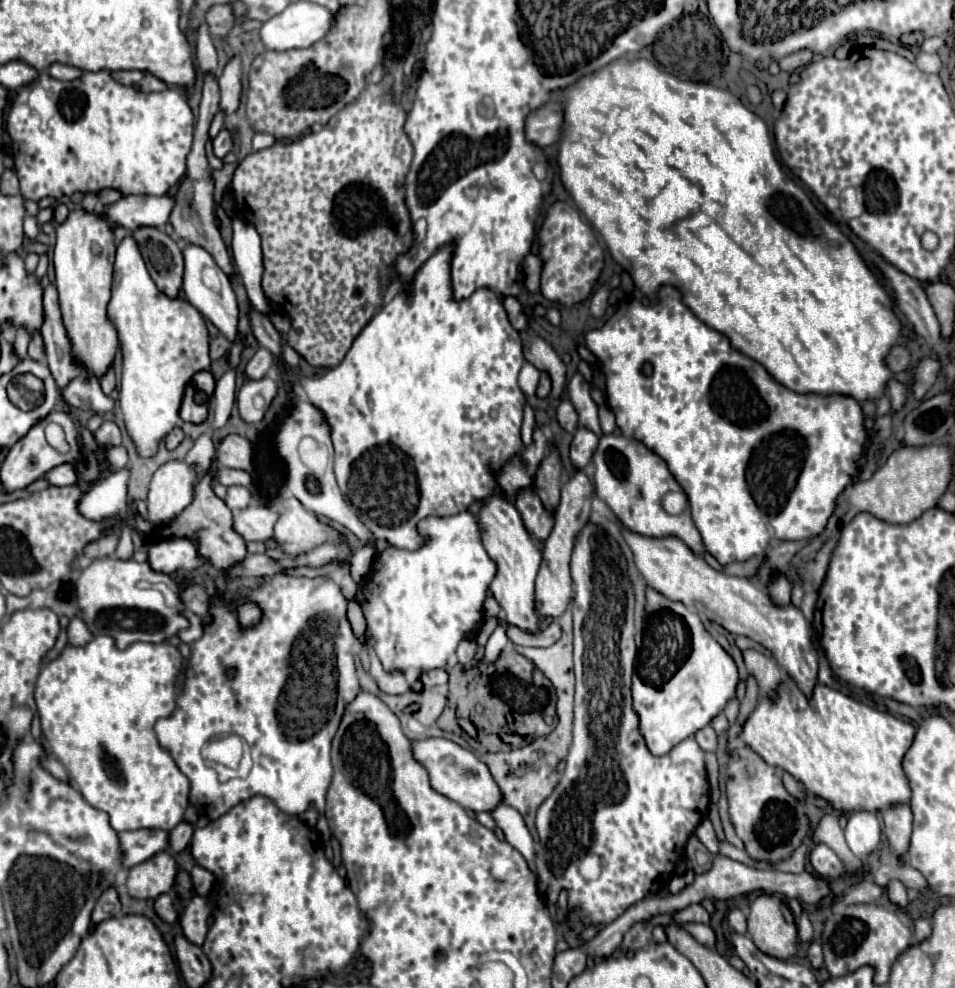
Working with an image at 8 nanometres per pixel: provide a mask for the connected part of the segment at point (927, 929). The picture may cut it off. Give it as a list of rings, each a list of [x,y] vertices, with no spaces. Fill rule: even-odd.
[[[915,919],[913,927],[915,927],[915,931],[913,931],[915,941],[923,941],[923,939],[927,939],[929,933],[931,933],[931,923],[929,923],[927,919]]]

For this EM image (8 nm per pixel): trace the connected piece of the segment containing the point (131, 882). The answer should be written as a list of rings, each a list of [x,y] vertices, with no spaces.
[[[161,851],[129,869],[127,893],[135,899],[155,899],[173,887],[177,875],[175,859],[169,851]]]

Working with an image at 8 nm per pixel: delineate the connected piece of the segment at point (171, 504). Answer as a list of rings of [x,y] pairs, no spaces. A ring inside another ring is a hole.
[[[169,461],[163,467],[159,467],[159,471],[153,475],[151,485],[149,485],[145,519],[155,527],[155,525],[161,525],[169,519],[173,519],[175,515],[179,515],[191,503],[191,487],[195,487],[197,481],[199,481],[199,477],[193,473],[193,469],[185,461]]]

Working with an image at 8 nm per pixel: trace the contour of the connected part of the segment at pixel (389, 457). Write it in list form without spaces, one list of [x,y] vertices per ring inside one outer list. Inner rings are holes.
[[[447,245],[447,247],[441,247],[433,257],[429,257],[429,259],[421,265],[421,269],[417,271],[417,275],[413,277],[411,285],[405,287],[405,291],[401,291],[399,295],[395,295],[395,297],[381,309],[381,313],[377,313],[377,315],[369,321],[369,325],[357,335],[357,339],[353,341],[353,347],[347,351],[345,359],[343,359],[337,367],[331,367],[323,377],[315,377],[315,379],[313,379],[313,377],[301,377],[301,379],[299,379],[299,385],[301,385],[303,391],[301,398],[304,397],[305,401],[311,401],[311,403],[315,403],[321,411],[325,411],[325,417],[327,417],[327,421],[329,421],[329,425],[331,425],[331,439],[333,439],[333,445],[335,445],[335,477],[337,477],[339,489],[341,489],[341,493],[343,493],[347,505],[349,505],[351,511],[357,515],[357,519],[371,531],[373,537],[383,539],[383,541],[387,541],[387,543],[391,543],[391,545],[395,545],[395,547],[399,547],[399,549],[417,549],[417,547],[423,545],[423,537],[417,533],[417,521],[421,521],[423,517],[429,517],[429,515],[437,515],[437,517],[455,515],[455,513],[467,511],[467,507],[469,507],[471,503],[481,501],[483,497],[491,495],[491,493],[493,493],[493,487],[495,487],[495,477],[493,477],[493,473],[499,471],[501,465],[503,465],[509,457],[513,457],[515,453],[519,453],[519,451],[523,449],[523,443],[521,443],[521,423],[523,423],[523,405],[525,405],[525,397],[523,397],[523,391],[521,391],[519,385],[517,385],[517,375],[519,375],[519,371],[521,371],[521,365],[525,363],[525,359],[523,359],[523,347],[521,347],[521,337],[519,337],[519,333],[511,327],[511,323],[509,323],[509,319],[507,319],[507,313],[505,313],[505,309],[503,309],[503,303],[501,303],[501,295],[491,293],[489,289],[477,289],[471,297],[467,297],[467,299],[463,299],[463,301],[455,301],[455,299],[453,299],[451,275],[449,275],[451,253],[453,253],[453,247]]]

